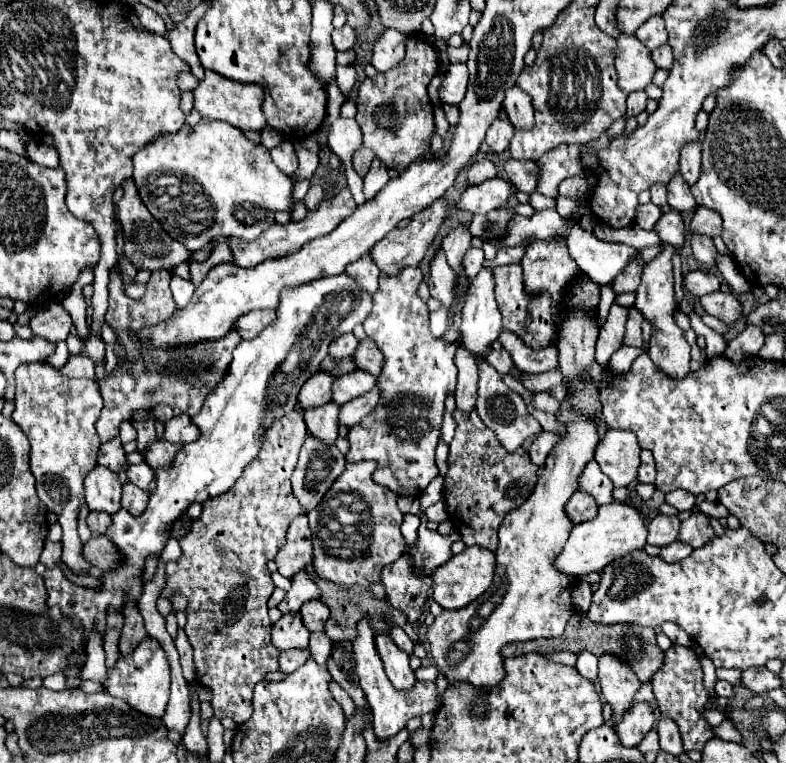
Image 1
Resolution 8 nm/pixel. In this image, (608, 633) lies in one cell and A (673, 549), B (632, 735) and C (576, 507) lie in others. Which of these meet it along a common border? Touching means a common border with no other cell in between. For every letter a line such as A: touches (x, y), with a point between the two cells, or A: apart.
A: apart
B: apart
C: apart

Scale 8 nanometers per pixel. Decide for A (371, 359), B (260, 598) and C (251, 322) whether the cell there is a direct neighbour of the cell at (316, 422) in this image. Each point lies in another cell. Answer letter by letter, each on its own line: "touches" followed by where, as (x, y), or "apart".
A: apart
B: touches (305, 424)
C: apart

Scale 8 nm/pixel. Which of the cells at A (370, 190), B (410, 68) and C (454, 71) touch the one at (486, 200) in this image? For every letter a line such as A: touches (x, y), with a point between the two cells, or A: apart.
A: apart
B: apart
C: apart

